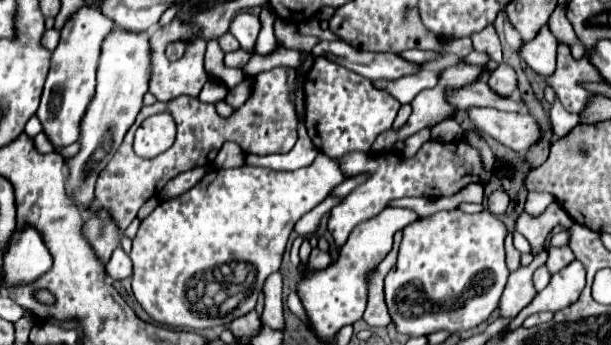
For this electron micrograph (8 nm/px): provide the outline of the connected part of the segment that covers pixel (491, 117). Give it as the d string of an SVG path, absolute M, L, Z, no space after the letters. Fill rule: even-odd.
M468 108L468 118L476 128L514 152L528 150L538 138L540 130L530 114L502 112L494 108Z

